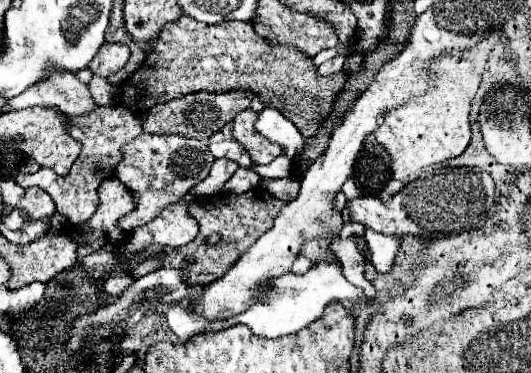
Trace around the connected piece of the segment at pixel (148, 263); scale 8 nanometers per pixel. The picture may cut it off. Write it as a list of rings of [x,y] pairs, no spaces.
[[[156,255],[156,257],[150,257],[150,259],[144,259],[132,273],[134,273],[134,277],[138,279],[138,277],[142,277],[142,275],[146,275],[146,273],[150,273],[150,271],[156,271],[158,267],[162,265],[162,257],[160,255]]]

